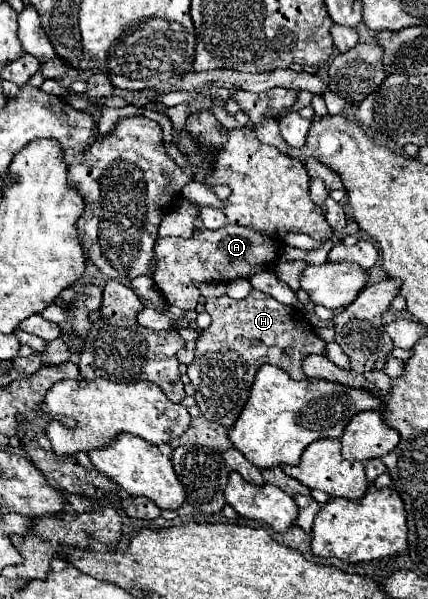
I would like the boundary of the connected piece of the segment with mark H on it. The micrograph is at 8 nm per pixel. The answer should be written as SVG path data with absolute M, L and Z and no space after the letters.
M253 289L241 301L235 301L227 295L223 295L219 299L207 299L205 311L211 315L211 325L199 333L197 347L195 347L195 359L193 359L193 365L187 367L187 375L191 379L191 385L197 391L195 399L197 399L197 405L203 413L203 417L217 421L223 427L231 427L237 421L237 417L241 415L241 411L247 403L247 397L249 397L253 377L263 363L277 365L277 367L285 369L287 373L293 373L293 377L297 373L299 379L303 379L301 361L307 355L325 355L325 341L315 335L313 327L309 325L309 319L301 311L279 303L271 295L265 295L257 289Z

